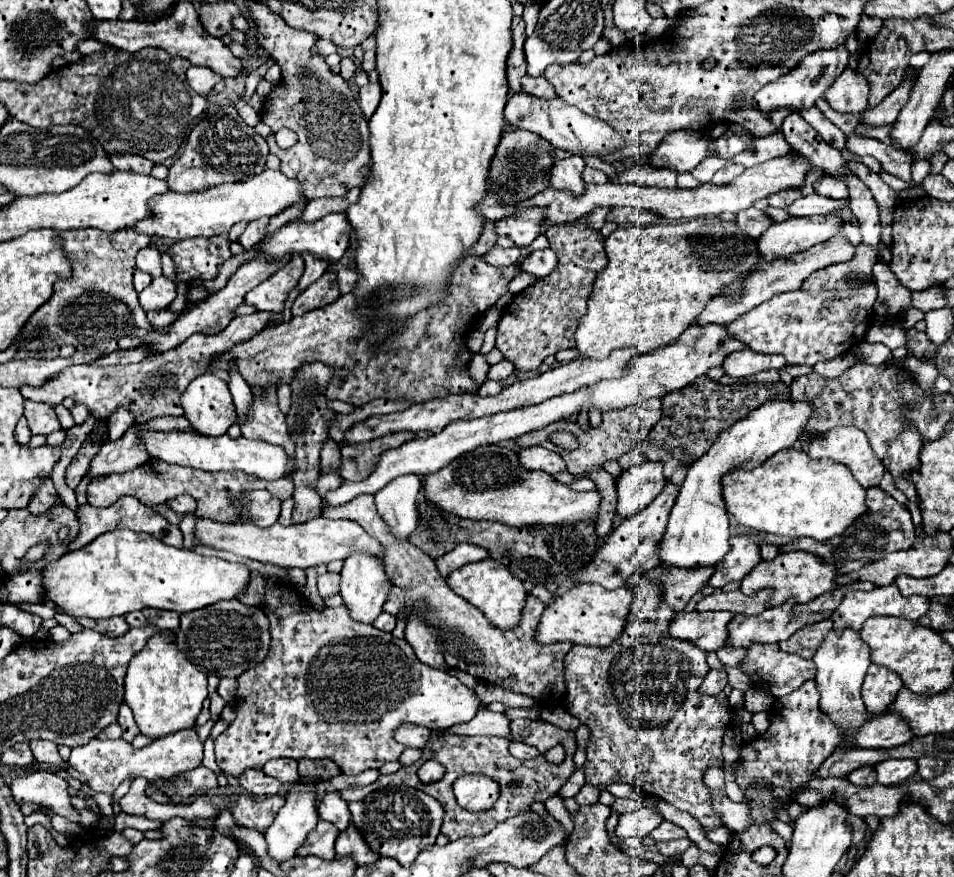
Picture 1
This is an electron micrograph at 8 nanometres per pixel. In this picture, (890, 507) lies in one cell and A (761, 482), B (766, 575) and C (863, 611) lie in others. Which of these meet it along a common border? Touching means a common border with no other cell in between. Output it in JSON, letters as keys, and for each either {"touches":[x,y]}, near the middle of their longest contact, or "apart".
{"A":{"touches":[839,533]},"B":{"touches":[818,557]},"C":"apart"}

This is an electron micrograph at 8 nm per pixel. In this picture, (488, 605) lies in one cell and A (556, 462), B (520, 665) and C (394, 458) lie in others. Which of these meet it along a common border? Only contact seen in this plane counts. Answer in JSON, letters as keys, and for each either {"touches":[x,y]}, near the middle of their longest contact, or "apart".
{"A":"apart","B":{"touches":[482,612]},"C":"apart"}

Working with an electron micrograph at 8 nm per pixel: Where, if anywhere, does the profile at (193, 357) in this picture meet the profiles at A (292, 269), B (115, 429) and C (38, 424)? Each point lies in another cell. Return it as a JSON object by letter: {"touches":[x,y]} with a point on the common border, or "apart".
{"A":{"touches":[265,311]},"B":{"touches":[125,410]},"C":{"touches":[40,402]}}

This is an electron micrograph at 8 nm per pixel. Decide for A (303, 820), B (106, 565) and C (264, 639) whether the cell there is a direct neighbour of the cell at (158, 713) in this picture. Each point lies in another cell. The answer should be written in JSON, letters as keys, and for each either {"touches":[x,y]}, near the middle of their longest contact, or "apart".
{"A":"apart","B":"apart","C":{"touches":[188,659]}}

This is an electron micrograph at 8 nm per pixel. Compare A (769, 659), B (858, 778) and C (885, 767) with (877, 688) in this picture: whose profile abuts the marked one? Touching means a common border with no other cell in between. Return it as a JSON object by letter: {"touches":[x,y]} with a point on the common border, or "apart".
{"A":"apart","B":"apart","C":"apart"}

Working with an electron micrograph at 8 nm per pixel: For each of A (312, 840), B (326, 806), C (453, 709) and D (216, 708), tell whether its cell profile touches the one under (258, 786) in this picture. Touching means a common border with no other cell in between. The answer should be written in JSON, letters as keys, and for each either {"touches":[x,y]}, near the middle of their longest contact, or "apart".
{"A":"apart","B":"apart","C":{"touches":[249,770]},"D":"apart"}

